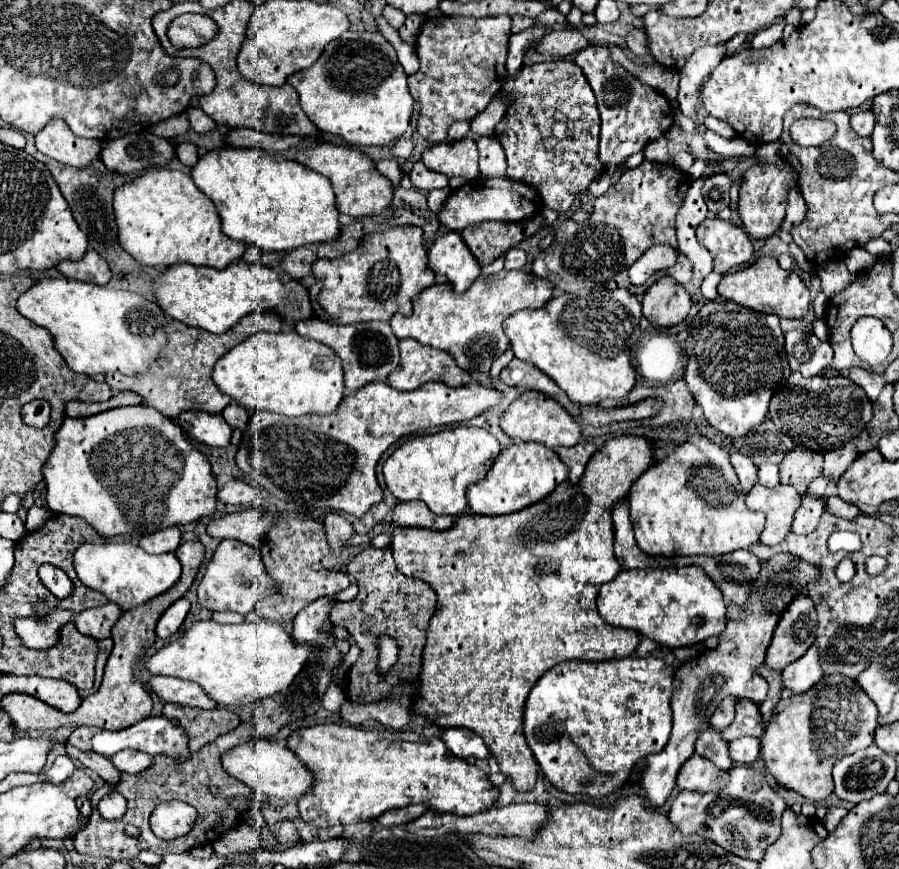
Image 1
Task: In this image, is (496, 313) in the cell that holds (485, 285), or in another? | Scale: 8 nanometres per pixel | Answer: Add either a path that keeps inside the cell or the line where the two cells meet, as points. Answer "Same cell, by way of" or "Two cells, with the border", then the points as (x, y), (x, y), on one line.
Same cell, by way of (494, 296)

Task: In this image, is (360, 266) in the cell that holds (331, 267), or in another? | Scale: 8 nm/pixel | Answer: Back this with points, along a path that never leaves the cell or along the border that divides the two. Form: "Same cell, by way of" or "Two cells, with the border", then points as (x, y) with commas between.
Same cell, by way of (343, 265), (355, 268)

